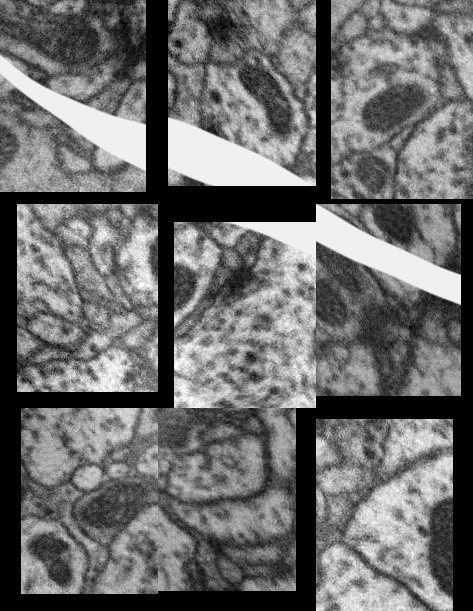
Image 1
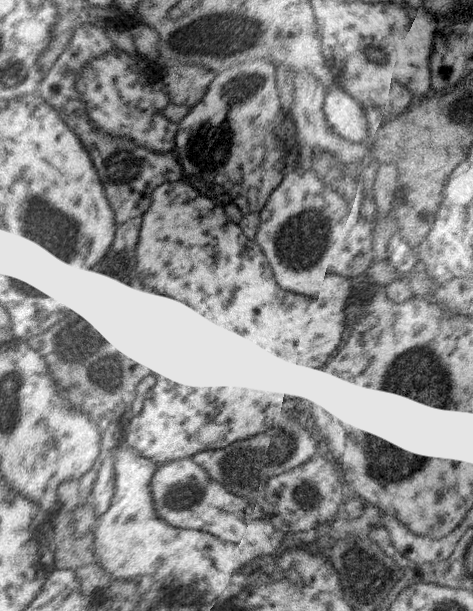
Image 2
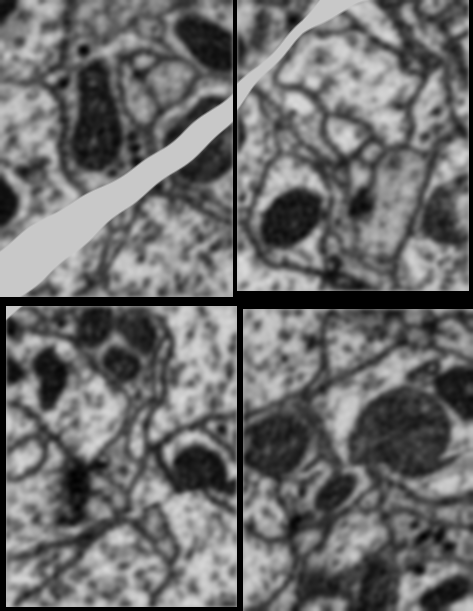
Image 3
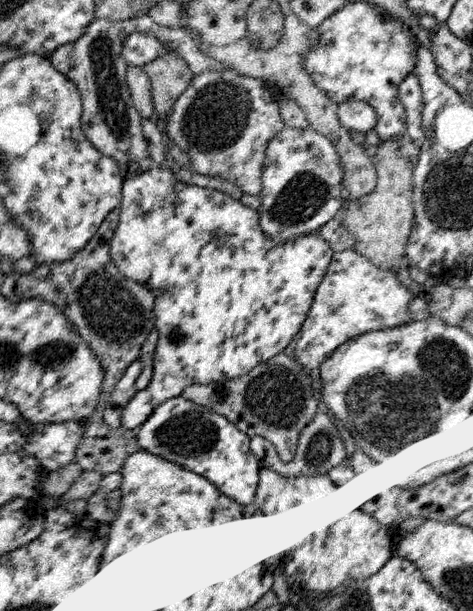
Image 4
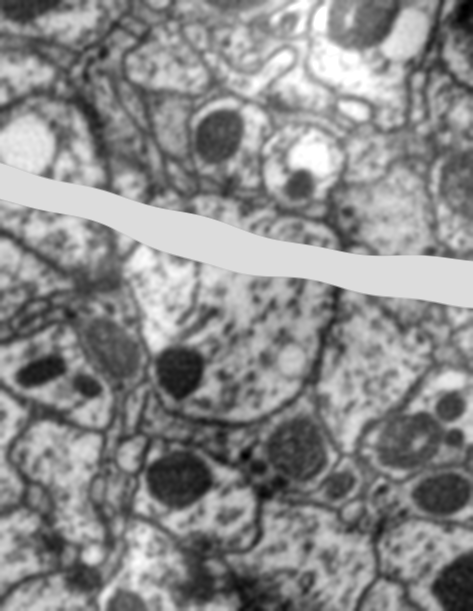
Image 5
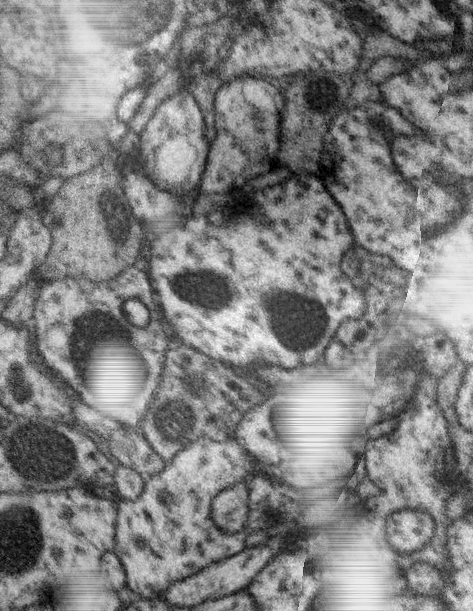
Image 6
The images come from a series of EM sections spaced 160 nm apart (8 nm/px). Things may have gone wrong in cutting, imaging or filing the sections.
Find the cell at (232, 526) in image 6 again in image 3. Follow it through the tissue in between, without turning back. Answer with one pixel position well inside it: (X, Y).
(209, 475)

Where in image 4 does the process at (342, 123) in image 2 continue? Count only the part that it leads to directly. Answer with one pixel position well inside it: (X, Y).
(356, 116)

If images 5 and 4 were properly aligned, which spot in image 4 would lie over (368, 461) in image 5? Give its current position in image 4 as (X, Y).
(351, 418)

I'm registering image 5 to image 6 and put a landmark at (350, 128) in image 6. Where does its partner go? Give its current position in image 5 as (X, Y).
(133, 138)

